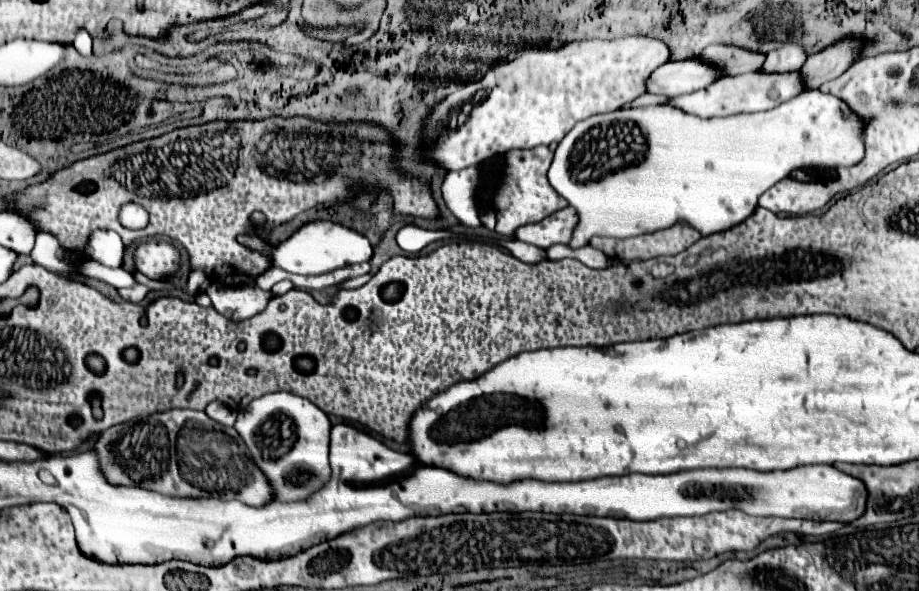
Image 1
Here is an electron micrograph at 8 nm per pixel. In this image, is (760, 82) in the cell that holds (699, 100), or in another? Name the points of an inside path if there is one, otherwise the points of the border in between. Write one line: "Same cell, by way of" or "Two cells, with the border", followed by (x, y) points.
Same cell, by way of (729, 92)

